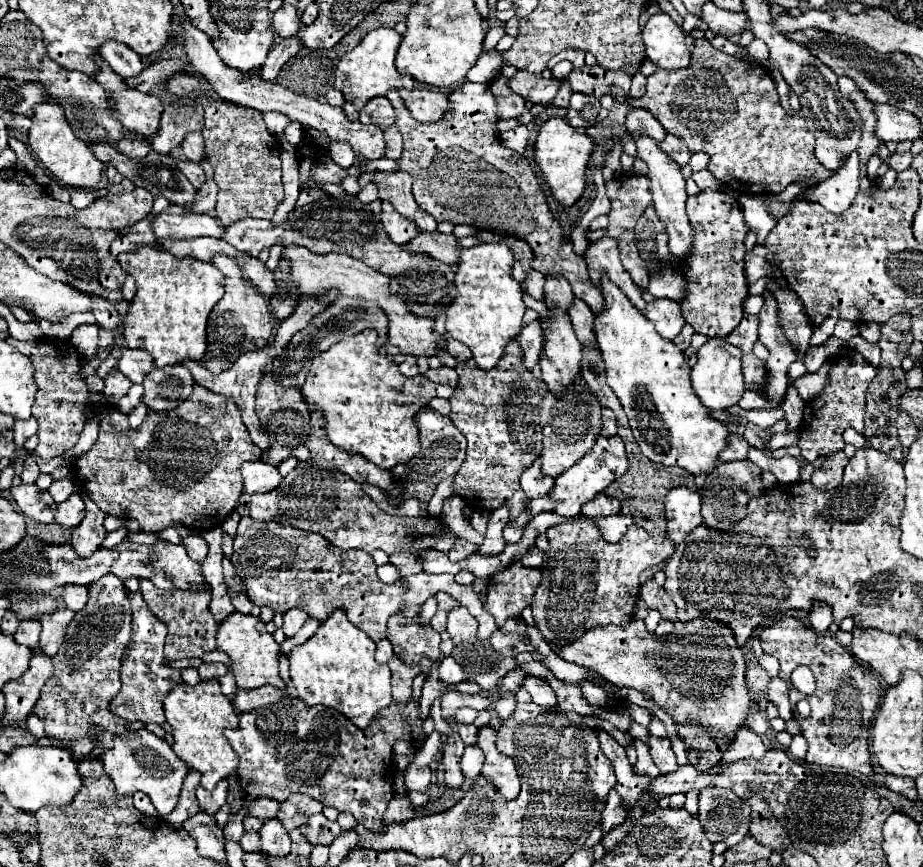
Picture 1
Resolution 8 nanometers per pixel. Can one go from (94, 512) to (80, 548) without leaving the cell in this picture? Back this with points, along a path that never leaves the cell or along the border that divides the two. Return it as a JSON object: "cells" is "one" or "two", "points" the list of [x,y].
{"cells":"one","points":[[86,530]]}

